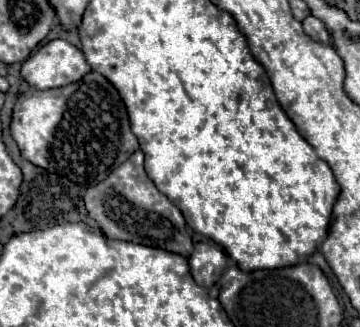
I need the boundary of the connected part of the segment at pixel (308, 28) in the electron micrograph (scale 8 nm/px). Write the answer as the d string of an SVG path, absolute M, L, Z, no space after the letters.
M308 16L304 22L302 22L302 26L304 26L304 32L312 38L312 40L316 40L316 42L322 42L322 44L328 44L328 40L330 40L330 34L328 34L328 30L326 30L326 26L318 20L318 18L314 18L314 16Z

